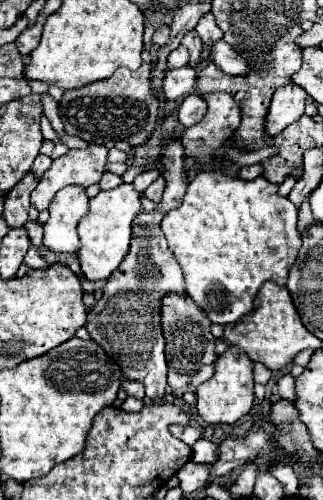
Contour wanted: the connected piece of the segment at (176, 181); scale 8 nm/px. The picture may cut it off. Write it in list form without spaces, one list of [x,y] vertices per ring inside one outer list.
[[[169,138],[163,144],[161,168],[167,180],[161,202],[151,212],[141,212],[135,216],[131,230],[131,246],[121,262],[121,266],[105,280],[103,296],[95,302],[87,316],[87,332],[93,342],[97,342],[123,370],[123,376],[145,384],[145,394],[151,400],[163,398],[167,388],[167,360],[165,360],[165,338],[161,328],[161,302],[167,294],[185,294],[183,272],[167,248],[165,236],[159,228],[161,218],[167,210],[173,210],[181,204],[185,188],[189,184],[183,170],[183,148],[179,140]]]

